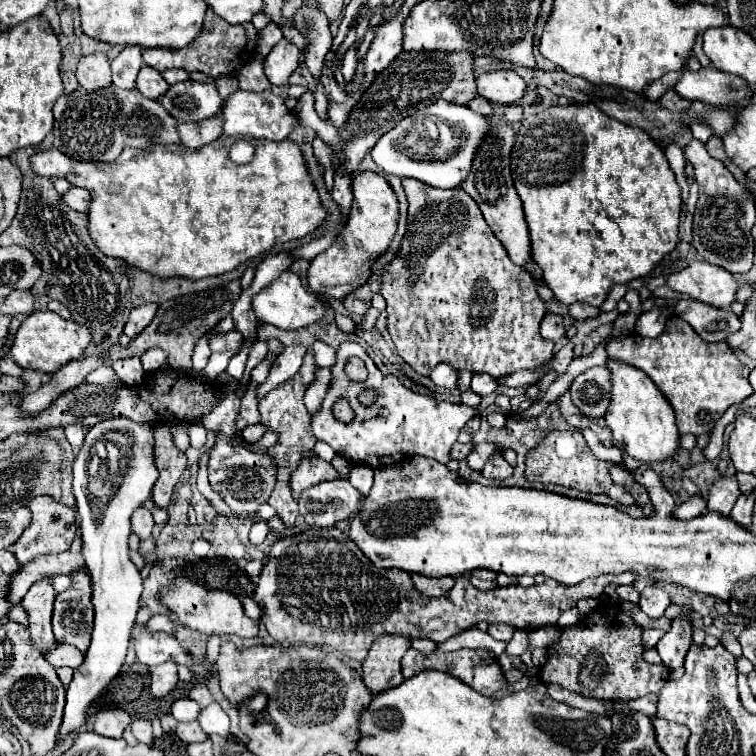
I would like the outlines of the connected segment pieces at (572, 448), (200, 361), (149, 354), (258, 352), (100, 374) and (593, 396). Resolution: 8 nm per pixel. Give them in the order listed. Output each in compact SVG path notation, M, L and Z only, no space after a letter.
M553 431L537 447L527 453L525 479L541 483L559 483L587 493L605 493L621 505L633 505L633 497L621 487L613 485L609 477L609 461L599 461L585 443L585 437L579 431Z
M199 339L199 343L195 345L195 351L193 351L193 367L203 369L207 365L209 355L211 355L211 351L207 345L207 339Z
M159 348L146 351L141 356L141 363L144 374L151 374L161 369L167 362L167 353Z
M257 341L253 346L250 354L248 355L242 383L245 383L248 380L248 375L251 370L257 366L267 355L268 346L264 341Z
M99 367L99 369L95 369L93 373L89 373L85 381L87 381L87 383L95 383L95 385L113 385L113 387L125 385L125 383L117 377L117 373L113 371L113 367Z
M591 367L571 383L575 407L591 417L603 419L611 401L611 371L607 367Z

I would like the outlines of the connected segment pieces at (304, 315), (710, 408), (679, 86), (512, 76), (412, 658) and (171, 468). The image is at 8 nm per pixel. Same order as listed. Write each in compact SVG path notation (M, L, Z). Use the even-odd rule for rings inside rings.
M283 271L279 275L279 279L275 279L269 287L265 287L263 291L259 291L255 297L253 297L253 311L255 315L265 321L265 323L271 323L279 329L301 329L301 327L309 327L309 325L315 325L319 323L325 313L327 313L327 307L331 307L325 299L319 299L315 295L311 295L297 273L293 271Z
M681 317L667 319L665 331L655 337L641 337L629 333L625 337L611 337L605 343L607 357L625 365L633 365L645 371L653 383L661 389L667 401L675 409L677 427L681 433L701 435L715 427L715 421L733 405L753 393L747 375L749 369L737 359L737 355L723 343L707 343L687 325Z
M685 69L681 79L673 87L681 97L689 101L701 101L705 105L721 105L723 101L741 103L753 97L753 91L741 77L731 77L719 69Z
M511 69L507 71L489 71L477 77L477 93L493 103L513 105L519 103L525 95L527 83Z
M409 649L405 653L403 661L401 661L403 677L413 677L413 675L421 673L423 669L439 669L439 671L451 673L451 675L459 677L463 683L467 683L469 687L473 687L475 691L479 691L481 695L487 695L487 697L493 697L497 691L507 687L505 675L503 675L503 671L497 663L495 653L491 653L487 649L459 649L459 651L451 651L451 653L445 653L441 649L435 649L431 653L421 653L417 649Z
M160 423L155 427L155 465L159 469L159 481L153 489L153 501L159 507L167 507L175 485L183 477L187 467L187 457L173 443L170 427Z

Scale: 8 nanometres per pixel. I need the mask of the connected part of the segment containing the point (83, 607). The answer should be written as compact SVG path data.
M81 569L73 577L71 589L59 593L55 597L55 609L53 609L53 633L59 643L75 645L81 653L87 651L89 641L91 641L91 631L93 631L93 609L91 609L91 583L87 581L87 571Z

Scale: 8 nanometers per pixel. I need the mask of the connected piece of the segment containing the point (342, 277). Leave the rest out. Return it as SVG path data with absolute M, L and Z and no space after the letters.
M371 171L357 173L353 177L353 205L349 211L347 227L333 241L333 245L321 255L317 255L309 265L307 281L313 293L341 299L359 289L361 285L365 285L371 277L373 261L389 249L397 233L397 221L399 221L399 201L387 179Z

